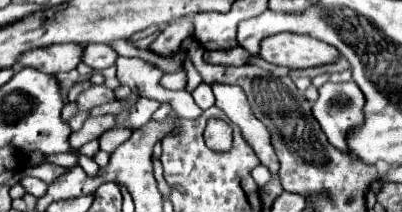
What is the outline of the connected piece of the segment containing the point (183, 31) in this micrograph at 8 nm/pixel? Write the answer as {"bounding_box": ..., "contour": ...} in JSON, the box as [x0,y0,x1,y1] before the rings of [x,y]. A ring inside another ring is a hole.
{"bounding_box":[152,19,194,55],"contour":[[[182,19],[182,21],[176,21],[176,23],[170,23],[162,33],[160,37],[152,43],[152,49],[160,55],[172,55],[184,39],[192,37],[194,33],[194,25],[190,19]]]}

